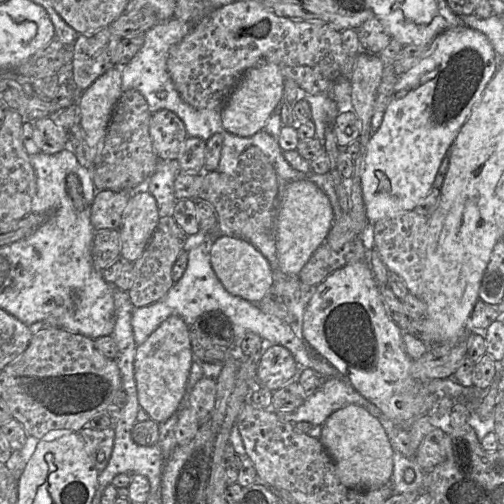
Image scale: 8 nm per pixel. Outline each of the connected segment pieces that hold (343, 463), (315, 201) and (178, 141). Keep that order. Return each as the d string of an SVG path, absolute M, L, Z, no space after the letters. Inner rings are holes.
M347 405L335 411L322 425L320 442L331 457L335 474L348 488L376 490L386 485L393 472L393 449L377 418L363 407Z
M307 180L290 182L285 189L275 219L275 245L279 272L286 276L298 276L314 252L325 242L333 223L332 205L319 187Z
M167 109L151 114L149 134L153 149L161 160L176 160L182 144L188 137L183 121Z

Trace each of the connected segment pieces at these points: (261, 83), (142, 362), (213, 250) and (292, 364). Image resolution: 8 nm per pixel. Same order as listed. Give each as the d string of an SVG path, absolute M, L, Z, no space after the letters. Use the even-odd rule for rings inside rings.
M260 62L246 70L220 110L224 130L240 137L250 137L264 130L283 100L284 79L281 69L273 63Z
M176 315L168 317L143 344L137 346L134 377L138 402L150 420L164 423L178 410L186 392L193 361L189 326Z
M220 233L210 239L209 255L211 266L223 287L248 302L257 304L275 282L272 266L248 240Z
M265 345L257 364L256 377L260 386L273 392L290 382L298 383L300 373L303 369L307 368L298 368L292 354L285 347L280 345Z

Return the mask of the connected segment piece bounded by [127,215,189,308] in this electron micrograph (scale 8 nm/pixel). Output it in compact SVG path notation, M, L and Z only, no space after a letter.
M172 215L160 217L143 254L133 262L135 278L132 287L127 293L134 308L151 305L167 294L174 284L172 280L173 265L179 254L184 250L188 239L189 237L176 223Z

